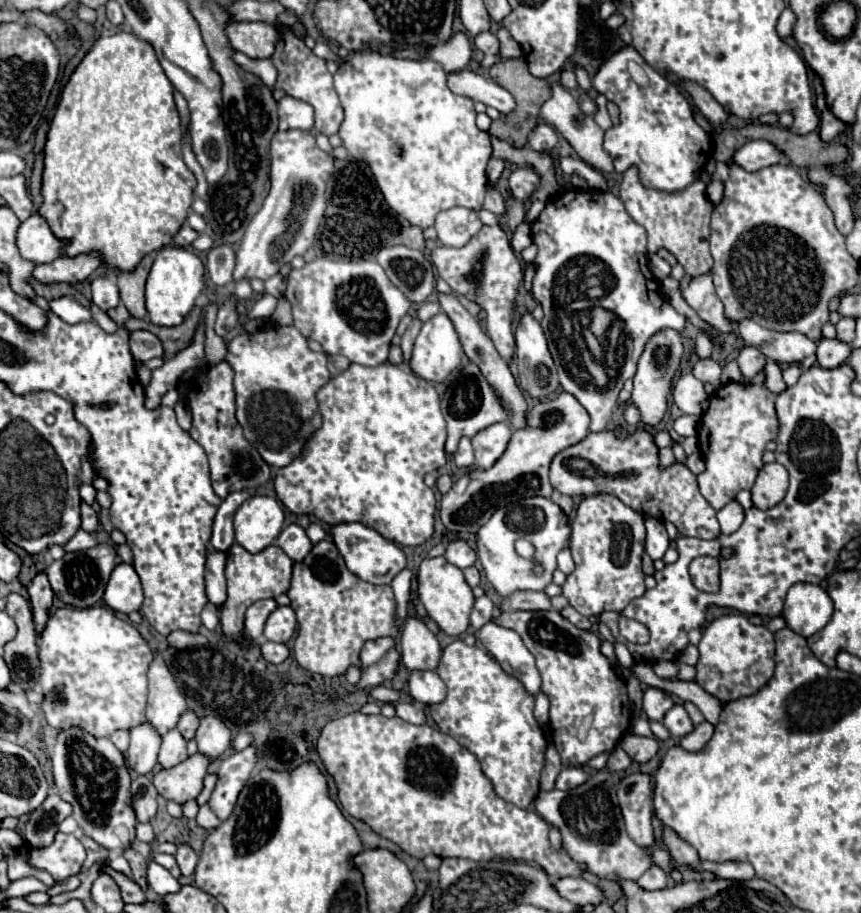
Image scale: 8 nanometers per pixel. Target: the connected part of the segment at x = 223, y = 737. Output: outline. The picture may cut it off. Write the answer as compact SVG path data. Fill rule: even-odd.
M204 717L200 721L200 727L196 731L196 743L198 743L198 753L206 755L208 761L218 759L228 747L230 747L232 735L228 729L224 729L224 721L218 717Z

